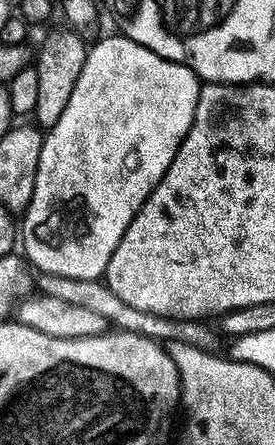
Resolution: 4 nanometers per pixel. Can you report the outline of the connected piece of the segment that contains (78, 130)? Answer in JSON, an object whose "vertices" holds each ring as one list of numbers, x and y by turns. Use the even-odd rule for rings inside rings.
{"vertices":[[116,36,105,37,102,41,97,41,94,45,92,42,88,46,83,71,79,71,75,91,71,91,71,100,67,102,67,108,63,111,63,115,59,115,59,123,55,123,44,134,45,142,43,143,43,151,39,155,39,167,35,175,35,191,31,195,31,203,24,209,23,216,19,221,20,248,22,250,25,248,26,254,24,253,24,256,27,261,27,256,29,256,30,261,28,264,30,266,33,264,34,270,43,273,66,276,67,279,98,280,104,278,107,263,111,259,111,255,115,255,115,247,119,247,119,239,123,239,131,219,135,219,135,215,143,207,143,203,151,195,151,191,155,191,155,187,159,183,159,179,163,179,167,167,171,167,171,159,175,159,175,151,179,151,179,147,195,119,195,107,199,103,199,91,203,84,196,71,187,65,180,65,155,55,155,51,135,43,127,36]]}

